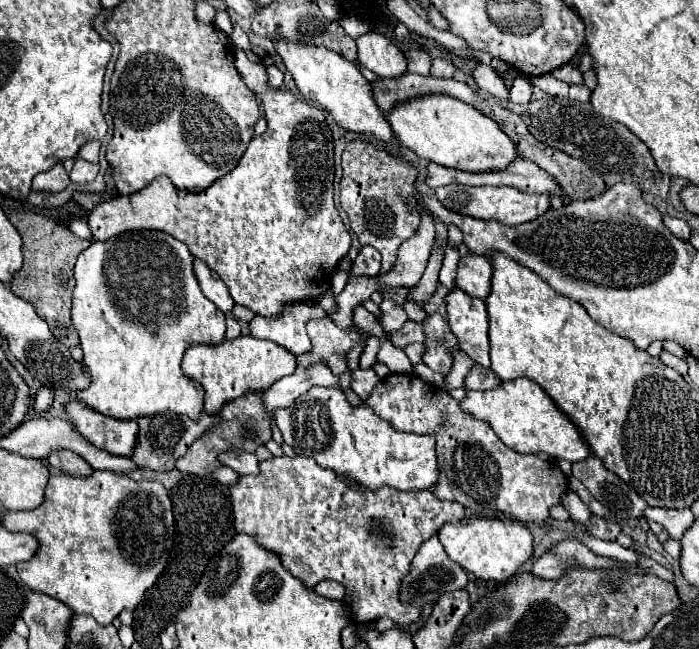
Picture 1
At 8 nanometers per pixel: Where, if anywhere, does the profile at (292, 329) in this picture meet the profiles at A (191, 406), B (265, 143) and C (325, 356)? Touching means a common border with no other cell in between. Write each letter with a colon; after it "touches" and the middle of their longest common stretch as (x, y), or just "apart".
A: apart
B: touches (284, 310)
C: touches (308, 335)

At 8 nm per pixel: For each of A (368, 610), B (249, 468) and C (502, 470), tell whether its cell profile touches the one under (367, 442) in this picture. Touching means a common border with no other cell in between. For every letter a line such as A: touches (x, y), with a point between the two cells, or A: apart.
A: touches (354, 480)
B: apart
C: touches (411, 432)

